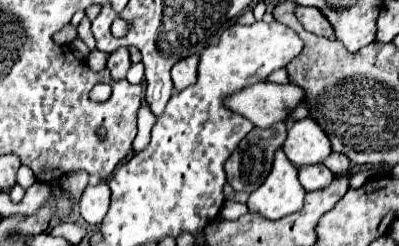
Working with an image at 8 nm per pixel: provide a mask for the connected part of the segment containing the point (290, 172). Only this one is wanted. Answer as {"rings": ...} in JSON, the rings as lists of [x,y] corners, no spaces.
{"rings":[[[282,149],[274,155],[274,165],[266,181],[248,197],[248,209],[266,219],[280,219],[304,207],[306,189],[298,181],[296,165]]]}

